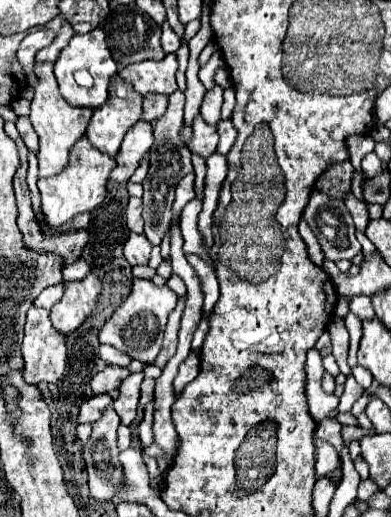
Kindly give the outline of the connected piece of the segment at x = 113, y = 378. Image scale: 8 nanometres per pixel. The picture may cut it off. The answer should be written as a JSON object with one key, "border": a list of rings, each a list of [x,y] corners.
{"border":[[[108,365],[104,371],[100,371],[92,377],[90,387],[94,393],[114,393],[128,375],[130,375],[130,371],[126,367]]]}

